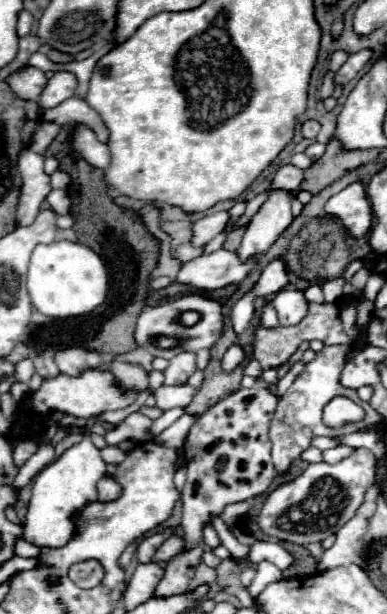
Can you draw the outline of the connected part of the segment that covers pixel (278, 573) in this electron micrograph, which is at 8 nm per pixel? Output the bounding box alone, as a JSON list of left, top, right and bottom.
[248,562,282,596]

